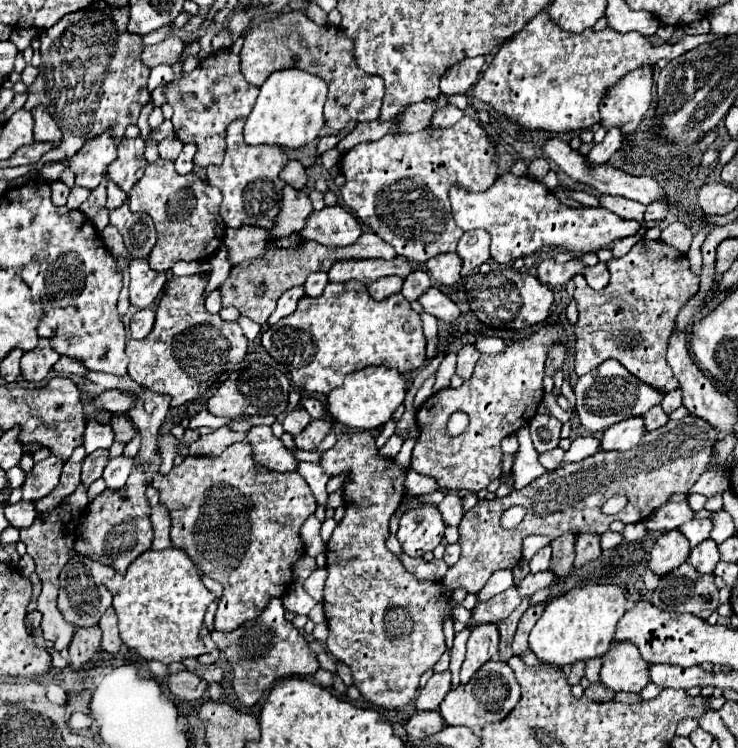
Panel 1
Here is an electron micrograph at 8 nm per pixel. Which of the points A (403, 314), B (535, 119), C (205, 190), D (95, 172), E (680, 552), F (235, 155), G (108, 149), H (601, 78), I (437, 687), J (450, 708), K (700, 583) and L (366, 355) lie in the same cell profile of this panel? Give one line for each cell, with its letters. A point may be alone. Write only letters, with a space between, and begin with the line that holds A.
A L
B H
C
D G
E
F
I
J
K

